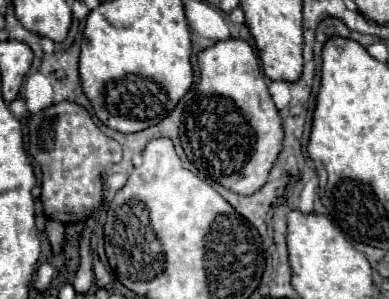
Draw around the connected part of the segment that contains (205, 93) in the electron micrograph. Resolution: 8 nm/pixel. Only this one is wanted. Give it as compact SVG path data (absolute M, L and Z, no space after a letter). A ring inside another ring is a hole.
M227 38L197 54L199 82L181 116L181 146L195 168L237 194L253 194L265 182L281 152L283 128L267 92L257 56L245 40Z

